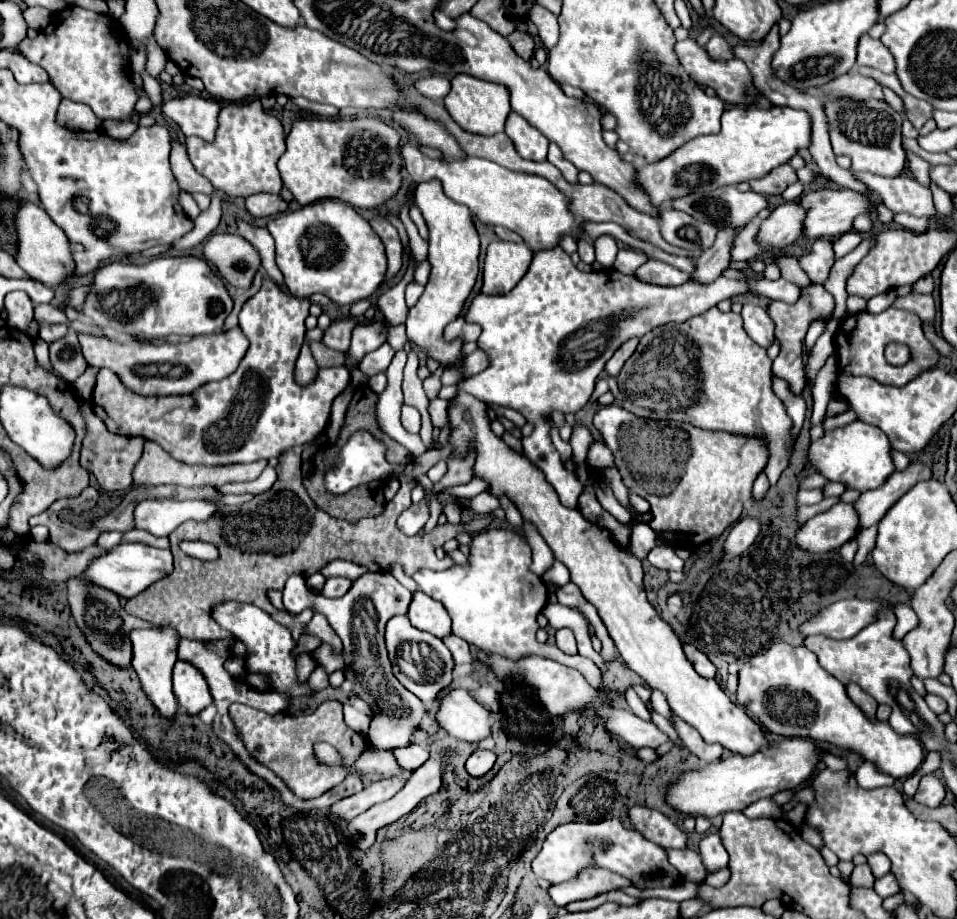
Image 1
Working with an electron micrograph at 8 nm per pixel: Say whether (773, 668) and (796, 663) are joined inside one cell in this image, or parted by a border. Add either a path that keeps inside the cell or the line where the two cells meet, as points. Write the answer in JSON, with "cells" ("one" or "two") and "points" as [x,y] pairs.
{"cells":"one","points":[[784,671]]}

